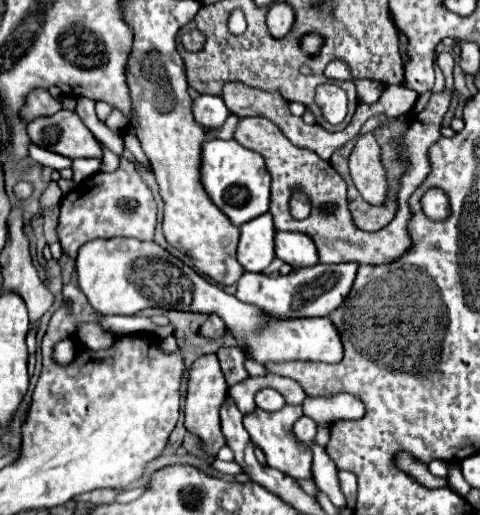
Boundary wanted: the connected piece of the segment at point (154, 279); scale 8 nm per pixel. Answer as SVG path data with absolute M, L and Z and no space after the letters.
M122 236L110 240L92 240L80 248L76 270L82 292L90 300L92 308L100 314L132 316L144 308L174 308L182 312L216 314L236 336L236 342L244 354L260 364L284 360L336 364L344 356L340 336L328 318L274 318L262 308L244 304L236 296L226 294L220 286L202 278L156 242L140 242L136 238Z

